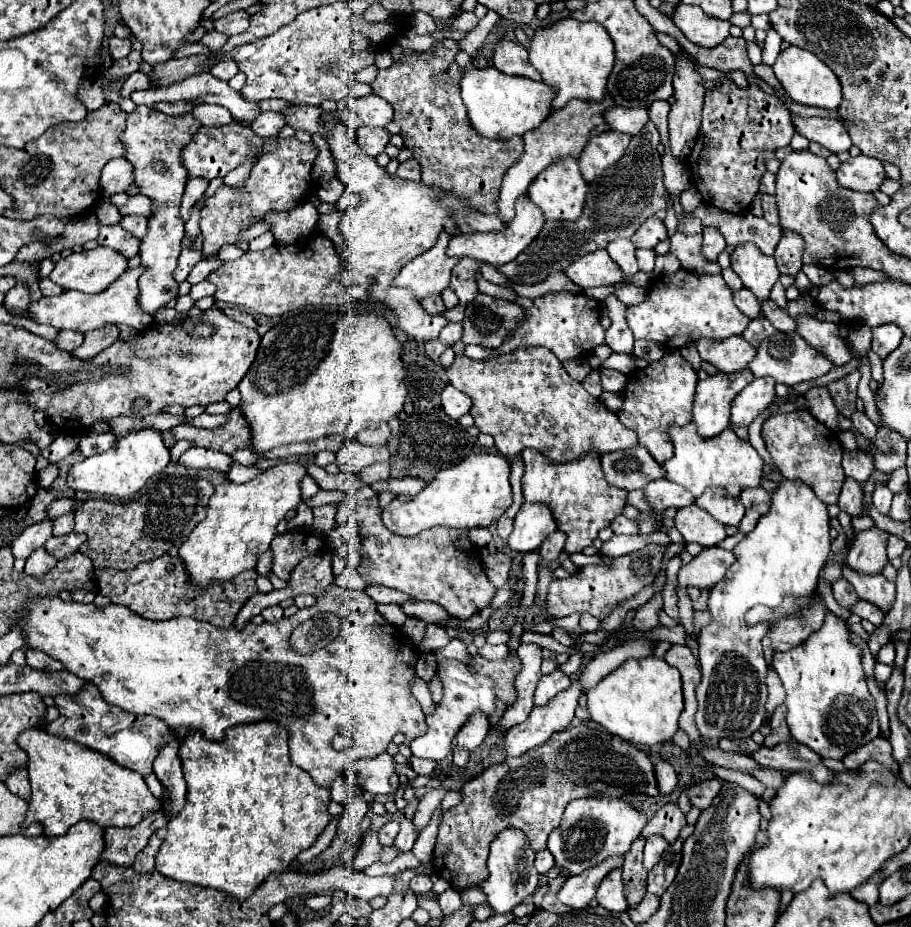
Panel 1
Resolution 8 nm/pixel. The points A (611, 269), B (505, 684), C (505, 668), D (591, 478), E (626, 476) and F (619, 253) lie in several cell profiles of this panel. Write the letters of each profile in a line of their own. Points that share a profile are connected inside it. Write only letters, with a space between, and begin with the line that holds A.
A
B C
D
E
F

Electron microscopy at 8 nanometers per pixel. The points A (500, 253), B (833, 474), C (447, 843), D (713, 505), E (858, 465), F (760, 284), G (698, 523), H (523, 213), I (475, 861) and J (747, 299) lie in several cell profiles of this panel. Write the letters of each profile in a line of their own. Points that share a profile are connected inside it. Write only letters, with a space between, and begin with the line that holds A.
A H
B
C I
D
E
F
G
J

